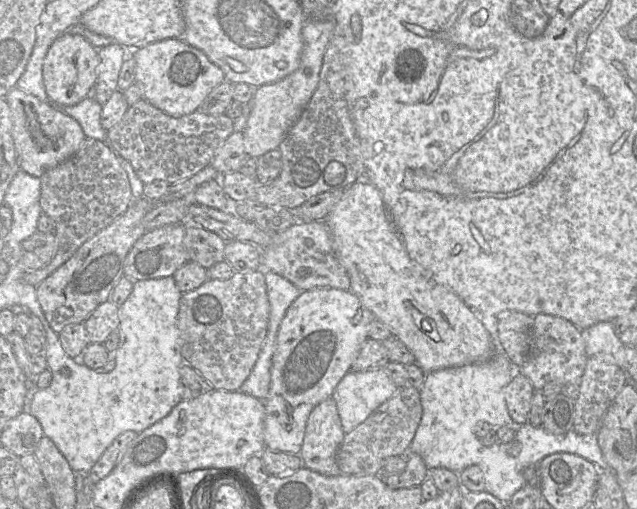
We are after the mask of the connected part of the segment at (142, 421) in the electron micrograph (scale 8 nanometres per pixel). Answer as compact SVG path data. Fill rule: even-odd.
M173 276L133 283L131 294L118 308L119 344L114 352L115 368L109 373L99 373L88 368L80 359L68 356L60 344L59 334L49 324L42 324L46 331L45 357L52 382L45 389L30 390L27 410L39 421L44 435L54 442L77 476L88 476L105 450L123 432L141 433L166 417L182 401L180 367L183 357L177 324L181 296ZM63 369L68 369L69 375L64 375Z

